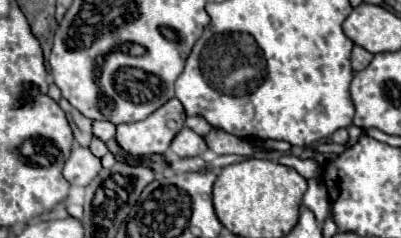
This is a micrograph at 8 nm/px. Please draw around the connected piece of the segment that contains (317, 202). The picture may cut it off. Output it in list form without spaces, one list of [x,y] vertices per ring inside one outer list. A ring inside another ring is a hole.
[[[316,178],[308,180],[308,190],[302,196],[302,202],[306,208],[310,208],[314,212],[318,222],[324,222],[326,214],[330,212],[330,198],[328,198],[326,186],[320,180],[316,180]]]

